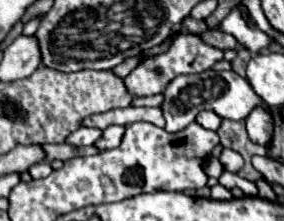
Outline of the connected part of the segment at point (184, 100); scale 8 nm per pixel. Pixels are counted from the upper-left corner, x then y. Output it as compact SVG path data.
M205 70L201 74L181 74L167 84L163 96L165 96L165 100L161 104L161 112L165 116L169 132L179 132L181 128L189 126L201 110L213 110L213 112L217 112L217 116L229 118L229 120L243 120L249 116L249 112L255 106L263 104L263 100L253 92L251 84L245 78L241 78L239 74L235 74L233 70L229 70L229 72Z

